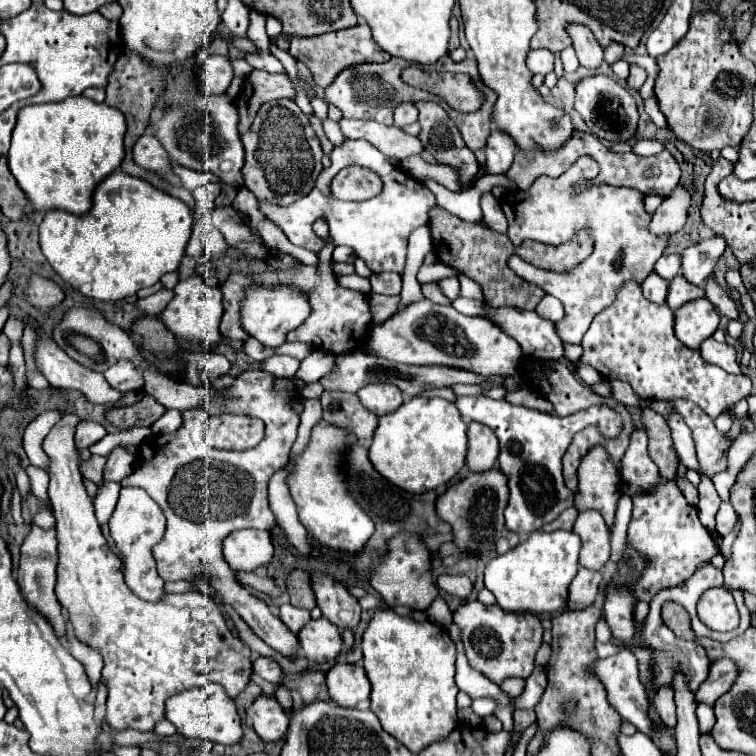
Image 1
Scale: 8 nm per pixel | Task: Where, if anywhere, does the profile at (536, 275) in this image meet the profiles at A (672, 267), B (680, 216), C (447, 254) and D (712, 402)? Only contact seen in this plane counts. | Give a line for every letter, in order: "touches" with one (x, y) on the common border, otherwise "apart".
A: touches (656, 261)
B: touches (655, 232)
C: touches (522, 277)
D: touches (608, 306)

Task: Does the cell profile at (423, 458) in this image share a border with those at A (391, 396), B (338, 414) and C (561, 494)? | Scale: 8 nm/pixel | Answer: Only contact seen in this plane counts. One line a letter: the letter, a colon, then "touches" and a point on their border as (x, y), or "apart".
A: touches (393, 410)
B: touches (374, 431)
C: touches (460, 413)

